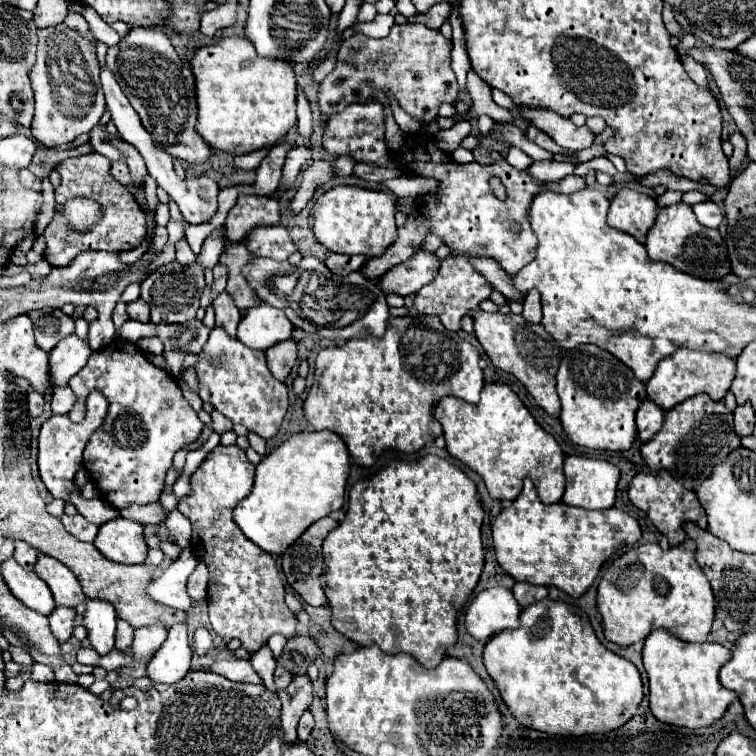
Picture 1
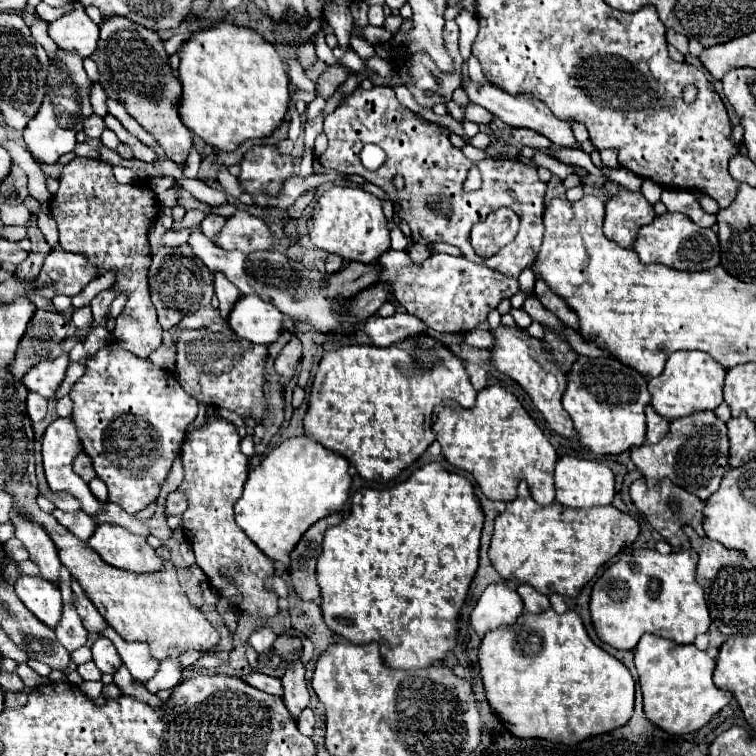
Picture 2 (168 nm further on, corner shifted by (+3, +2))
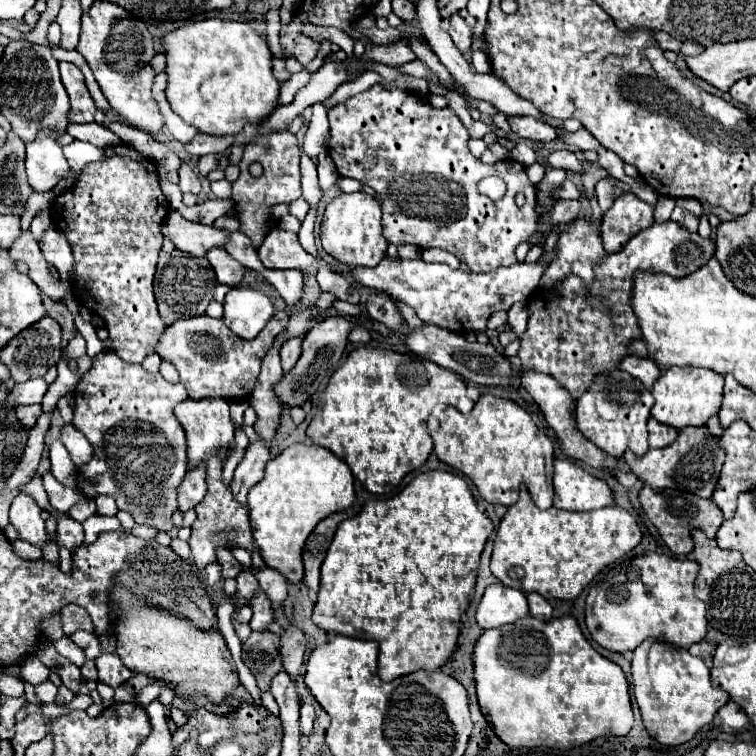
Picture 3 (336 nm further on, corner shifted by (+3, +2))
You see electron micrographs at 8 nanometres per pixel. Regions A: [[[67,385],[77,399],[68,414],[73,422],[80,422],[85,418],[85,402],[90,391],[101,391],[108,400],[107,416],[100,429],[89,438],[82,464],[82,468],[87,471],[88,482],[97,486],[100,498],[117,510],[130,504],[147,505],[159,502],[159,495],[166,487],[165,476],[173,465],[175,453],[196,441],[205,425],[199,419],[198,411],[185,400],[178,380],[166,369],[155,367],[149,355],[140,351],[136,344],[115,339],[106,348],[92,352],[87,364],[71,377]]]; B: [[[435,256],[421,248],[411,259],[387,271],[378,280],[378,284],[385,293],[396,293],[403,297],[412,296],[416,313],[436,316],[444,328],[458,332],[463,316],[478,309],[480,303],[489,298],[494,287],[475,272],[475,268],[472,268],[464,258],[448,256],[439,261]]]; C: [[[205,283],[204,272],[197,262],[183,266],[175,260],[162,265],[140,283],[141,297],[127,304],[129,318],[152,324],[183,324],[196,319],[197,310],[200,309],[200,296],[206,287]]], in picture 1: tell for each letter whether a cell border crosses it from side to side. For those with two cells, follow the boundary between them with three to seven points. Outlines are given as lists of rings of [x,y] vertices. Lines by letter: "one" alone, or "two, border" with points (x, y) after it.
A: one
B: two, border (440, 261), (437, 275), (421, 287), (413, 296)
C: two, border (139, 298), (142, 298), (147, 305), (150, 322)

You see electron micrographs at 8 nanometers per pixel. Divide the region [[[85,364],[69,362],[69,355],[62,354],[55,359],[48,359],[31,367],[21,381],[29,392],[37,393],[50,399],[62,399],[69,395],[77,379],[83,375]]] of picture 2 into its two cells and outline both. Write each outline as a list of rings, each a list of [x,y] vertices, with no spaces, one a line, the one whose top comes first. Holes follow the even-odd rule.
[[[62,354],[55,359],[48,359],[31,367],[28,374],[22,377],[21,381],[29,392],[37,393],[50,399],[55,397],[55,393],[66,376],[69,364],[69,355]]]
[[[69,362],[66,371],[66,376],[55,393],[56,400],[62,399],[65,395],[69,395],[70,390],[72,390],[72,387],[76,383],[77,379],[79,379],[79,377],[83,375],[84,370],[85,370],[84,363],[78,364],[78,363]]]

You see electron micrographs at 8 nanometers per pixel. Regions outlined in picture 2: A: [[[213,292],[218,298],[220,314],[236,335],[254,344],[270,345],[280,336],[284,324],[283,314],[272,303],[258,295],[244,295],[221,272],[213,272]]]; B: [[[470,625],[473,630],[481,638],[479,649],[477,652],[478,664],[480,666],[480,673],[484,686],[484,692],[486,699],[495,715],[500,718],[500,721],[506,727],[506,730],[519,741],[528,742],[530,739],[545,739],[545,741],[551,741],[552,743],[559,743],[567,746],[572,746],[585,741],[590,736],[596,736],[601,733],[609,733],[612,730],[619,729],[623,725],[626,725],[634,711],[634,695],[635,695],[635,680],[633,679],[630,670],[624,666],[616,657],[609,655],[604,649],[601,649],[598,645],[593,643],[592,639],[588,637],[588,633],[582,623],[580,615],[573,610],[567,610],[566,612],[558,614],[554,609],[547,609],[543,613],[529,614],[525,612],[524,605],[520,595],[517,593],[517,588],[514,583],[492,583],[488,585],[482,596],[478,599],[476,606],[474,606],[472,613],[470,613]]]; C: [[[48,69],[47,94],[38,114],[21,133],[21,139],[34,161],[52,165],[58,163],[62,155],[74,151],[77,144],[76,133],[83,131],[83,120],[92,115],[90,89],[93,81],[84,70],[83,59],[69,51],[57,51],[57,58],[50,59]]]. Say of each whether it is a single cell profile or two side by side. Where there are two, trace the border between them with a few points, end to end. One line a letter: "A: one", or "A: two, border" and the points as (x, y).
A: two, border (241, 294), (233, 303), (226, 321)
B: two, border (525, 613), (513, 624), (493, 628), (481, 638)
C: one

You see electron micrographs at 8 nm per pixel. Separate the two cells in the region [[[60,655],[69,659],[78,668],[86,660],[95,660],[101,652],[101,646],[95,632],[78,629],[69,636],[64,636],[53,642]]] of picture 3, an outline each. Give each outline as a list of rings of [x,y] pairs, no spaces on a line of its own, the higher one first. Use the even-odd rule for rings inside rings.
[[[78,629],[69,638],[86,654],[87,660],[95,660],[100,655],[101,646],[95,632]]]
[[[64,636],[53,642],[54,647],[60,655],[69,659],[78,668],[84,665],[87,660],[86,654],[77,647],[77,645],[70,640],[69,636]]]

